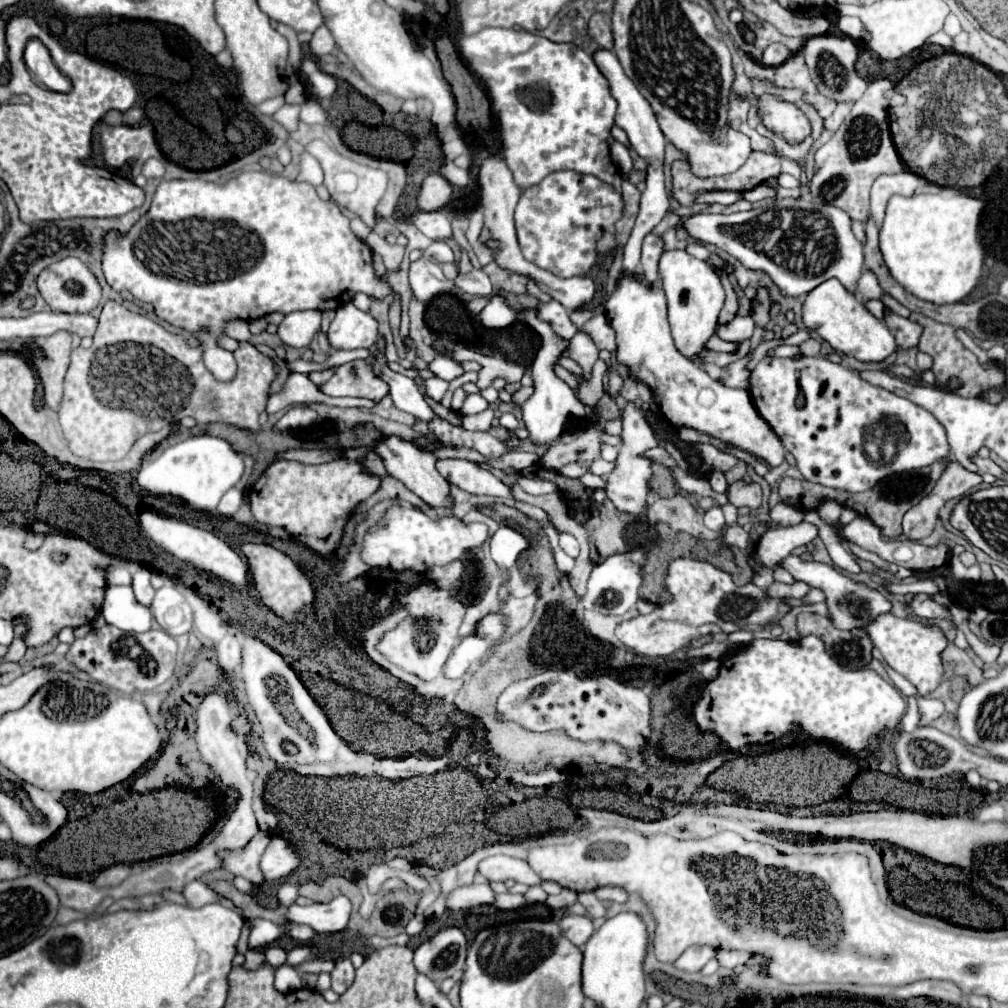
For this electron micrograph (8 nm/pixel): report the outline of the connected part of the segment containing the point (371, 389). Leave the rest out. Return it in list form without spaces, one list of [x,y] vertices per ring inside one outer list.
[[[352,361],[338,367],[332,379],[320,385],[320,391],[330,397],[366,397],[380,401],[388,393],[388,385],[370,367],[364,367],[362,361]]]

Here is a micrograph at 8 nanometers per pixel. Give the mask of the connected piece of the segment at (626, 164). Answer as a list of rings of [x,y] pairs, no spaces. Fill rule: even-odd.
[[[614,141],[614,143],[610,145],[610,157],[612,157],[614,165],[618,167],[618,171],[620,171],[622,175],[626,175],[626,173],[632,171],[632,157],[630,157],[630,151],[628,151],[622,143]]]

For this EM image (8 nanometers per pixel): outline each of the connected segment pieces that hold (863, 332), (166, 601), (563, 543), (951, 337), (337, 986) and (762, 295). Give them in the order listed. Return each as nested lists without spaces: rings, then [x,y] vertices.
[[[828,279],[814,291],[810,291],[804,299],[804,325],[810,331],[816,331],[824,341],[832,345],[834,351],[852,355],[858,361],[882,361],[896,351],[894,335],[888,327],[876,319],[850,291],[842,287],[838,279]]]
[[[162,587],[152,601],[152,615],[170,635],[184,635],[192,627],[192,609],[174,587]]]
[[[558,533],[560,535],[560,549],[566,553],[566,555],[570,555],[570,557],[578,557],[578,551],[580,551],[580,545],[578,545],[578,541],[576,541],[576,537],[574,535],[570,535],[570,533]]]
[[[912,313],[910,315],[910,321],[916,321],[924,327],[924,333],[920,337],[920,343],[918,343],[918,349],[928,353],[932,359],[934,359],[934,365],[932,365],[932,373],[936,375],[936,381],[938,385],[944,385],[948,381],[948,377],[958,377],[962,379],[964,387],[958,389],[956,393],[960,393],[962,397],[978,397],[980,395],[980,387],[1002,387],[1006,383],[1006,375],[1000,367],[992,367],[992,369],[984,369],[980,365],[980,361],[976,359],[976,355],[972,351],[968,351],[956,337],[956,327],[952,325],[944,325],[944,323],[938,323],[926,315],[920,315],[920,313]]]
[[[340,957],[330,975],[332,975],[332,991],[336,991],[338,995],[344,993],[354,981],[354,967],[352,967],[350,959],[348,957]]]
[[[758,289],[758,297],[756,303],[752,305],[752,317],[756,321],[756,325],[766,327],[768,319],[770,319],[770,297],[768,297],[768,289]]]

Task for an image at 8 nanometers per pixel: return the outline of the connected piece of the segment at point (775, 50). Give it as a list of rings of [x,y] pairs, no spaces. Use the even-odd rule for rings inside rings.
[[[772,43],[764,49],[762,53],[762,63],[764,65],[770,65],[770,67],[776,67],[780,63],[784,63],[786,59],[790,57],[790,51],[782,45],[782,43]]]

